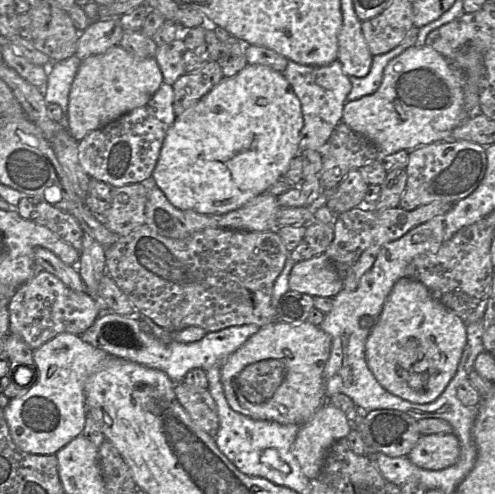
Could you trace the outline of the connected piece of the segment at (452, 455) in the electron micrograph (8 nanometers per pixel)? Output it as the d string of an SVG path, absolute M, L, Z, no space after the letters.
M430 434L421 435L407 457L419 468L442 470L454 465L459 455L459 440L454 434Z

